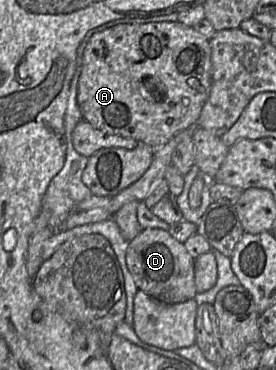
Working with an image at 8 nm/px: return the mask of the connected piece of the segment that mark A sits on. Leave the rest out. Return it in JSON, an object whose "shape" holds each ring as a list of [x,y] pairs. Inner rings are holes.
{"shape":[[[149,17],[118,19],[90,30],[87,33],[87,39],[82,55],[82,69],[79,77],[77,94],[77,102],[83,120],[104,133],[133,138],[137,142],[145,143],[153,148],[159,148],[165,145],[179,132],[191,131],[194,127],[198,127],[197,120],[210,94],[212,62],[209,40],[194,30],[193,27],[178,21],[154,22],[154,19],[149,19]]]}

